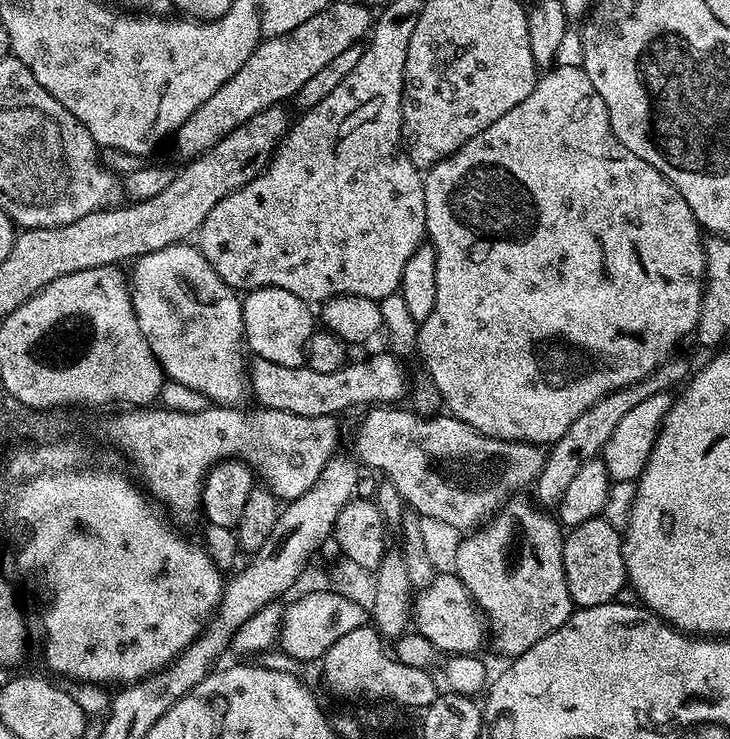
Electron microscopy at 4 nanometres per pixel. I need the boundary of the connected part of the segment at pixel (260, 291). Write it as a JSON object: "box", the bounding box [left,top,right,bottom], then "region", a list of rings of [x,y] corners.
{"box":[242,288,314,368],"region":[[[254,288],[243,297],[242,307],[244,330],[247,339],[252,339],[253,357],[287,368],[298,368],[304,364],[306,342],[314,331],[314,312],[308,301],[298,298],[298,294],[290,294],[290,290]]]}

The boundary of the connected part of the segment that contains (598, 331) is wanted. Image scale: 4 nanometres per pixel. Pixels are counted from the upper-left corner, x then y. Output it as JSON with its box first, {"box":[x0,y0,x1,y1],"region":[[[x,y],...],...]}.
{"box":[418,66,706,446],"region":[[[562,66],[545,71],[537,79],[534,90],[530,90],[530,95],[523,102],[518,102],[518,106],[514,106],[514,110],[506,110],[506,114],[502,114],[502,118],[498,118],[498,122],[494,122],[494,126],[486,126],[486,130],[482,130],[474,138],[470,138],[470,142],[463,144],[454,155],[447,156],[445,160],[439,160],[433,168],[427,169],[424,176],[424,193],[426,194],[426,236],[432,245],[438,266],[438,298],[434,298],[434,310],[430,310],[430,318],[419,321],[418,324],[418,359],[420,358],[421,362],[424,363],[424,368],[428,371],[427,379],[439,392],[439,399],[442,401],[443,407],[448,407],[445,409],[451,415],[466,422],[474,430],[499,440],[521,440],[527,444],[550,446],[558,438],[562,438],[562,434],[566,434],[566,430],[570,430],[574,418],[578,418],[590,406],[594,406],[594,402],[618,391],[619,388],[628,388],[631,384],[648,379],[652,372],[656,371],[665,360],[675,353],[672,351],[687,336],[691,337],[695,333],[704,297],[704,245],[706,240],[702,235],[700,223],[694,218],[690,206],[686,206],[686,198],[682,198],[682,194],[678,194],[676,187],[661,172],[654,170],[654,166],[650,166],[650,162],[638,158],[638,154],[630,154],[630,150],[626,150],[626,146],[622,146],[622,142],[618,142],[618,138],[610,126],[610,114],[606,110],[606,102],[602,102],[602,94],[598,94],[598,90],[594,90],[594,82],[590,82],[590,78],[584,73],[583,68]]]}

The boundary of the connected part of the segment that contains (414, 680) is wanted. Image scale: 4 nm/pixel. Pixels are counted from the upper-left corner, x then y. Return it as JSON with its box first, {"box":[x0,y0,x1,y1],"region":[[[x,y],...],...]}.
{"box":[320,624,440,710],"region":[[[368,624],[357,630],[350,630],[332,644],[320,662],[324,682],[329,690],[346,700],[390,701],[417,710],[427,708],[440,693],[431,676],[433,673],[424,668],[406,666],[392,657],[389,651],[387,654],[382,645],[384,642],[379,632]]]}

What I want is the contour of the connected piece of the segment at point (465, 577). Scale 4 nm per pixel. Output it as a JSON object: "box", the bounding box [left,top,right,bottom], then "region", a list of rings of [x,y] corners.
{"box":[454,498,574,658],"region":[[[513,498],[503,504],[491,518],[484,521],[456,548],[456,568],[454,575],[466,586],[473,602],[480,609],[485,621],[490,640],[507,658],[521,656],[534,642],[546,638],[558,626],[562,626],[572,617],[574,605],[570,590],[566,586],[564,573],[564,538],[565,533],[547,511],[541,510],[535,503]]]}

